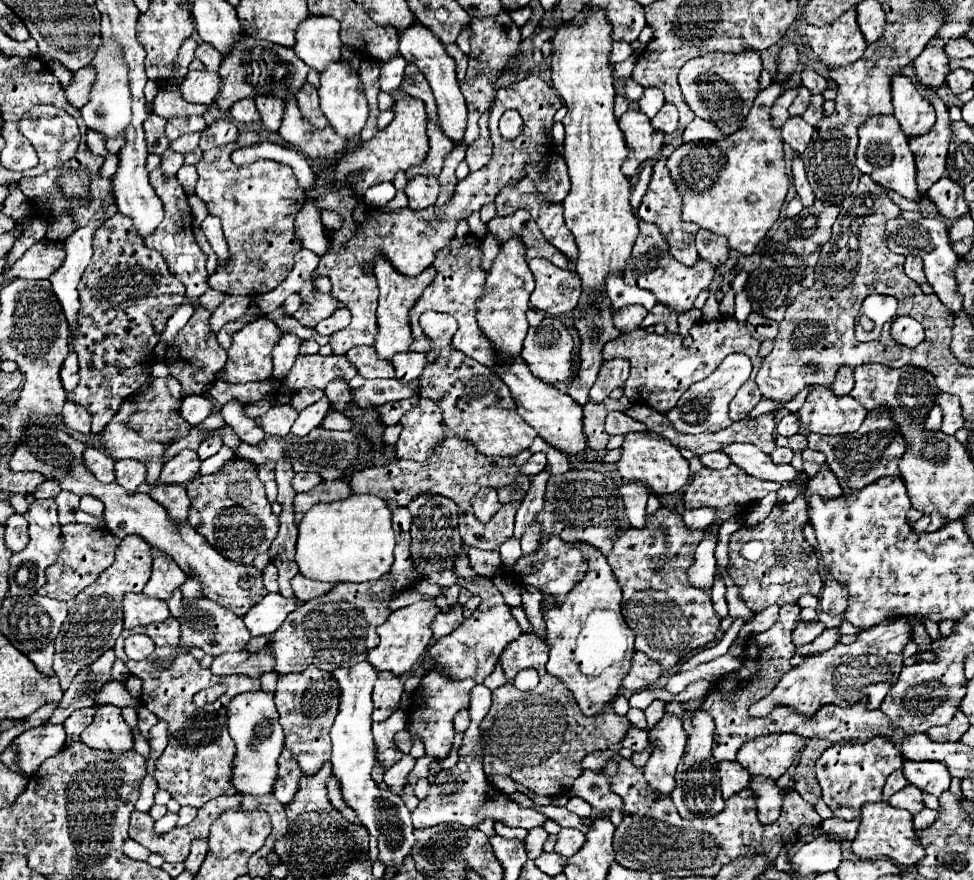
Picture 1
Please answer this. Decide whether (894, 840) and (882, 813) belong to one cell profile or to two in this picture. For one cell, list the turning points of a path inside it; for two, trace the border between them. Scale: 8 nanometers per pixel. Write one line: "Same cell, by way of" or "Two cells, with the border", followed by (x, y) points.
Same cell, by way of (886, 827)

